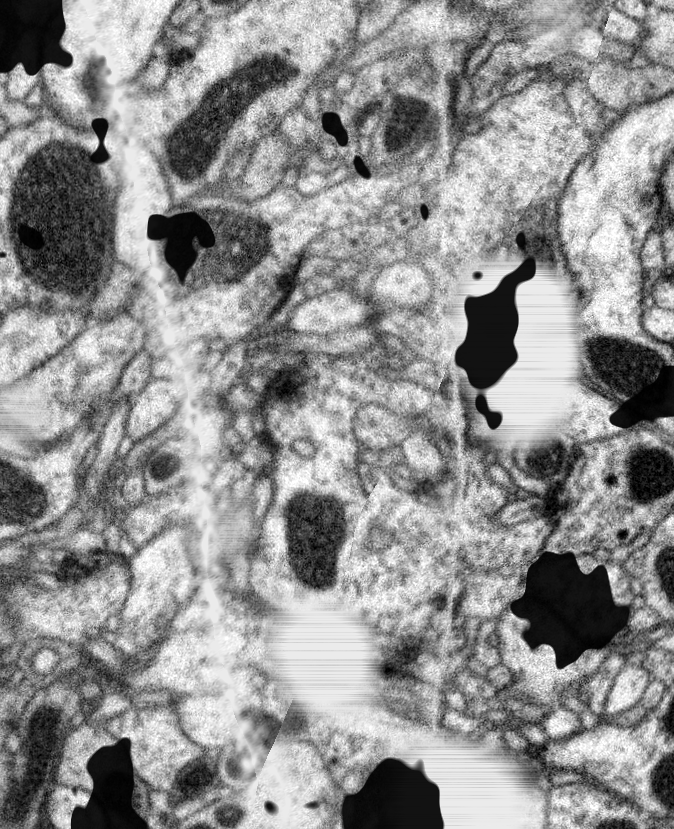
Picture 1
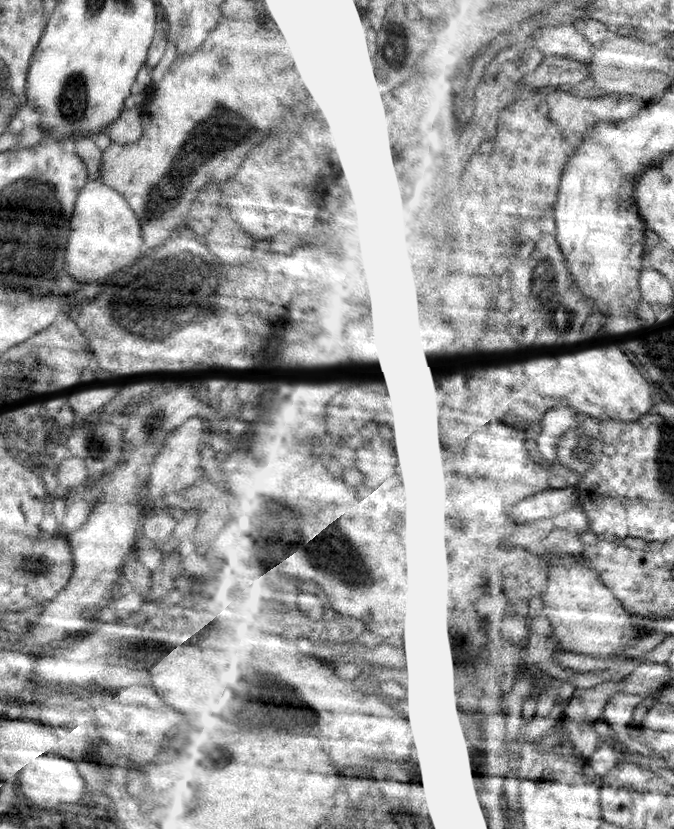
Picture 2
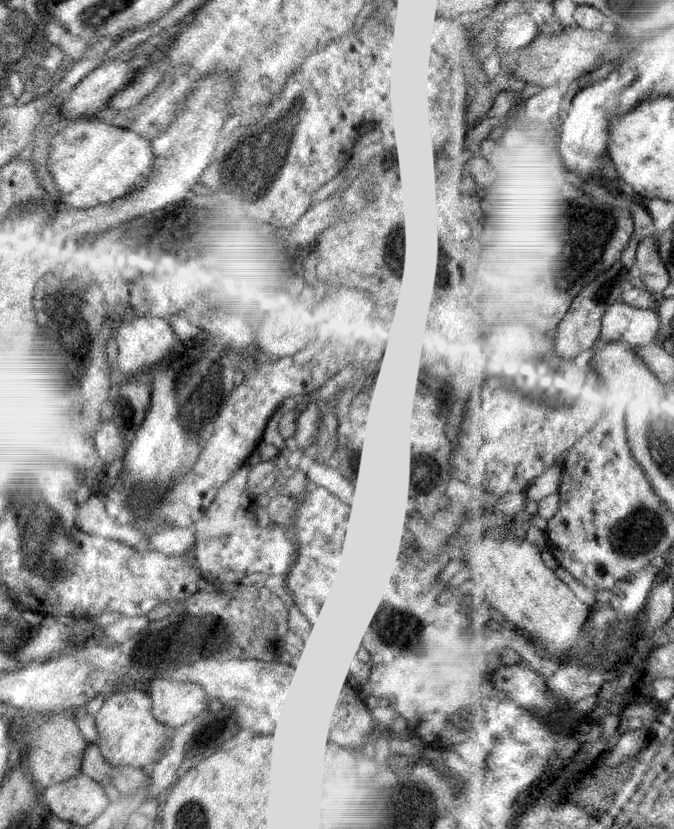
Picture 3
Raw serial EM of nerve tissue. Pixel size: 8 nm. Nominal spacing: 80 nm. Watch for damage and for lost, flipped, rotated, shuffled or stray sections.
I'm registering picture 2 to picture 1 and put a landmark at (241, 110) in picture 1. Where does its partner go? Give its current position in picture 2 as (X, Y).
(205, 162)

